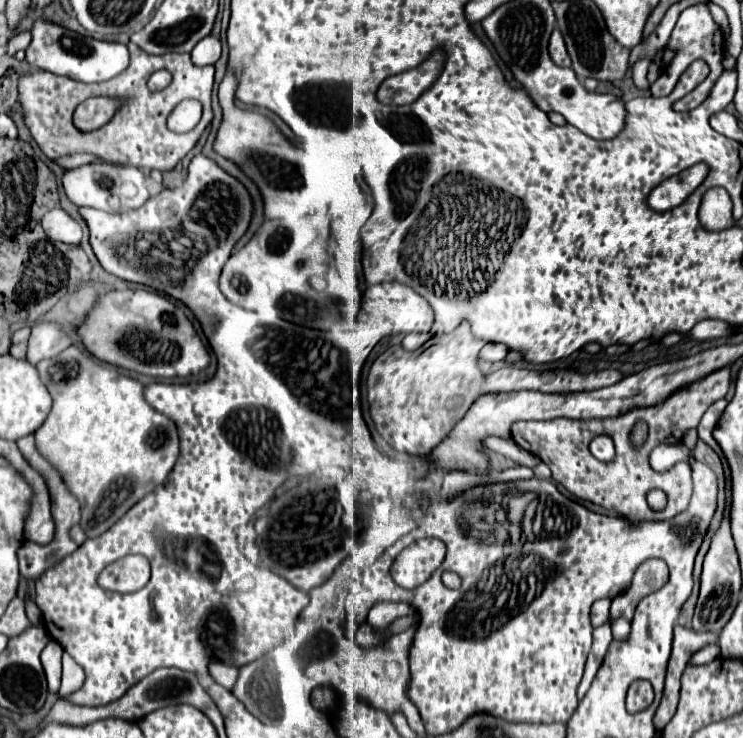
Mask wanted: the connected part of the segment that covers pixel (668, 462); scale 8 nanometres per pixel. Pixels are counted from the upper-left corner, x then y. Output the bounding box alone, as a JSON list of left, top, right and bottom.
[651,444,689,472]

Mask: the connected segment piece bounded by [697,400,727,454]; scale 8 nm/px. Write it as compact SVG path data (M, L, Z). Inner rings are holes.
M727 400L713 402L713 406L709 406L709 408L705 410L705 414L703 414L703 418L701 418L699 426L697 426L699 438L701 438L705 444L709 444L709 446L711 446L711 448L713 448L717 454L721 454L721 450L717 448L717 442L715 442L715 438L711 436L711 432L713 432L713 428L715 428L715 424L717 424L719 416L723 414L725 406L727 406Z

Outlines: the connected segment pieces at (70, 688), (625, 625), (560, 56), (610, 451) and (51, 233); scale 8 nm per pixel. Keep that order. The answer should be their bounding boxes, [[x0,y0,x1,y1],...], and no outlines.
[[59,652,84,696],[611,618,631,640],[549,28,571,66],[591,434,615,462],[41,208,81,244]]

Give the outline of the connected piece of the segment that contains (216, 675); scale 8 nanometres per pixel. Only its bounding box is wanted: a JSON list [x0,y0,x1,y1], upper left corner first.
[209,660,239,690]

